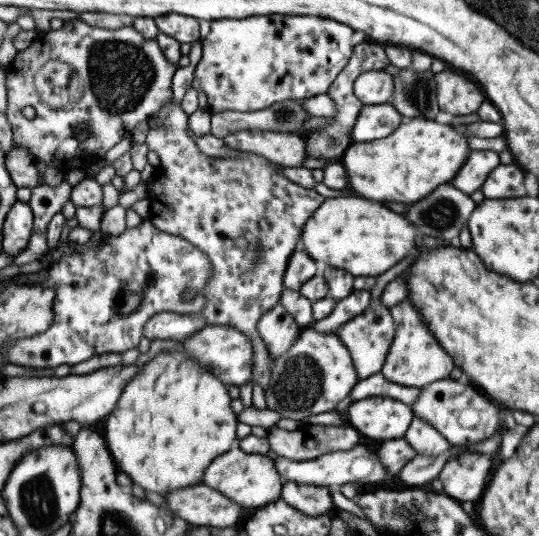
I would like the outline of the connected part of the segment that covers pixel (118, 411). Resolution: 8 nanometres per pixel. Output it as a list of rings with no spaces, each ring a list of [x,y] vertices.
[[[178,344],[175,349],[154,355],[143,364],[139,373],[127,381],[119,400],[105,417],[104,443],[113,459],[116,468],[123,471],[132,483],[143,490],[151,490],[157,494],[165,494],[175,488],[191,486],[201,480],[205,466],[231,446],[236,445],[237,419],[231,407],[231,398],[227,393],[226,384],[195,359],[183,351]]]

